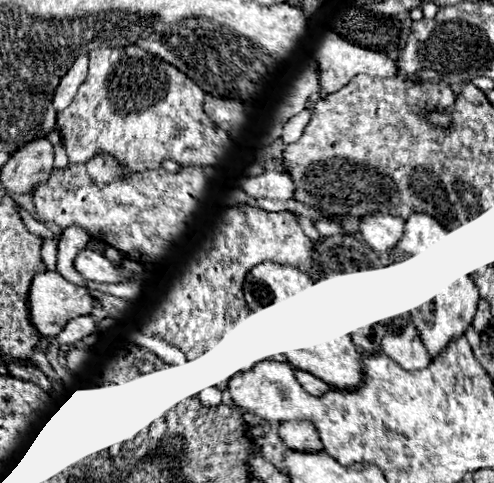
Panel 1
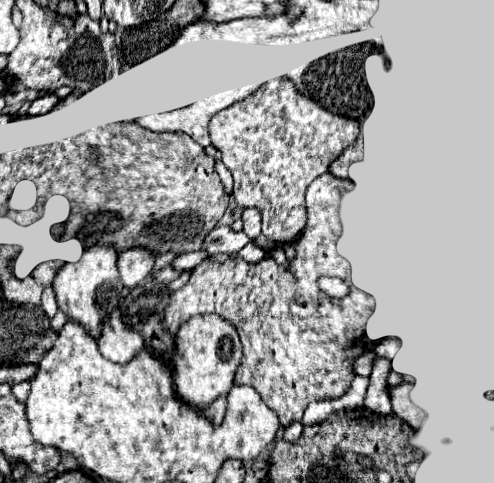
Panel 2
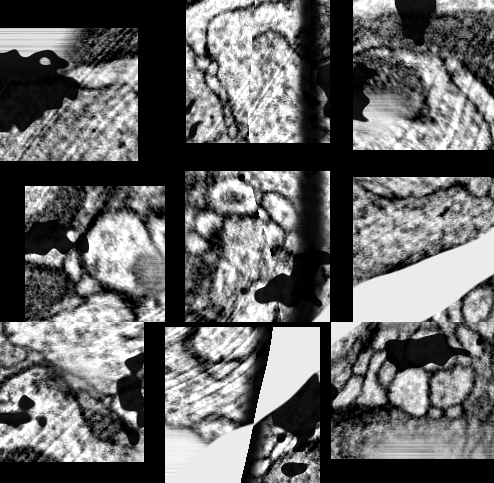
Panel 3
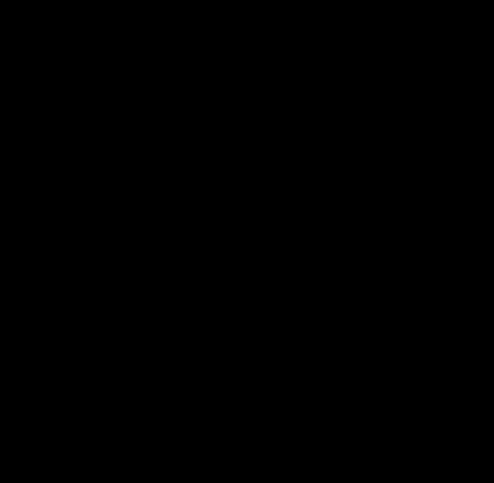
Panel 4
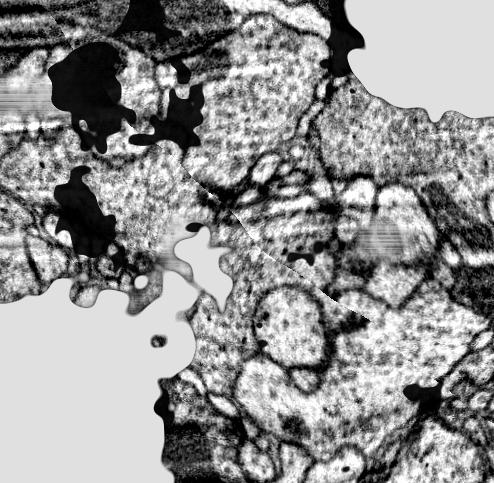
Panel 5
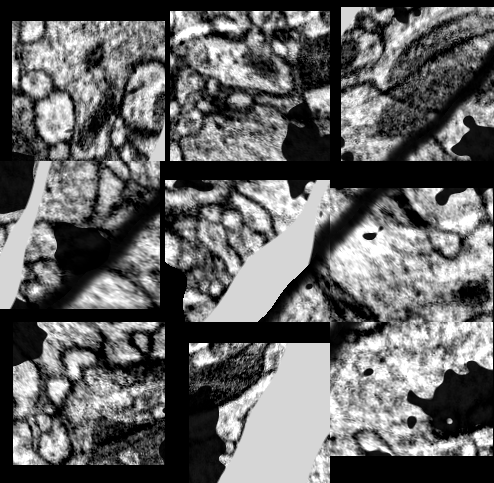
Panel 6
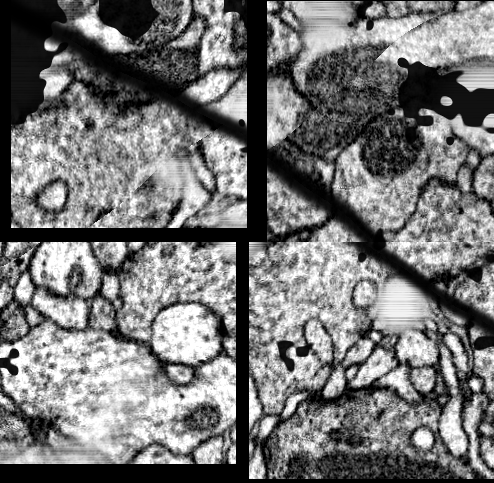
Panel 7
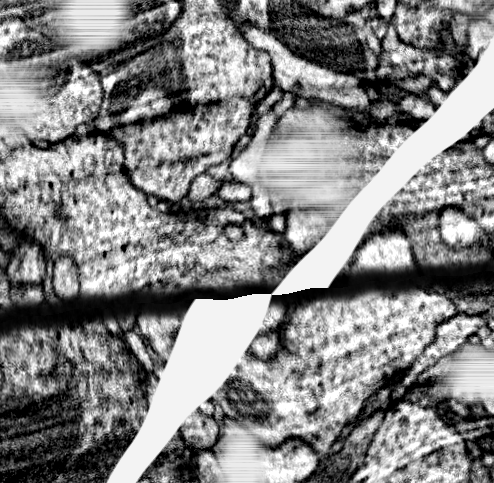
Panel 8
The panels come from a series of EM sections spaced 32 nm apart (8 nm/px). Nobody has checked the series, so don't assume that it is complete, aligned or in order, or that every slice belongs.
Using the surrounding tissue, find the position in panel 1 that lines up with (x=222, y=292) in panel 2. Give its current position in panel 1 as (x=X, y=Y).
(x=257, y=238)

